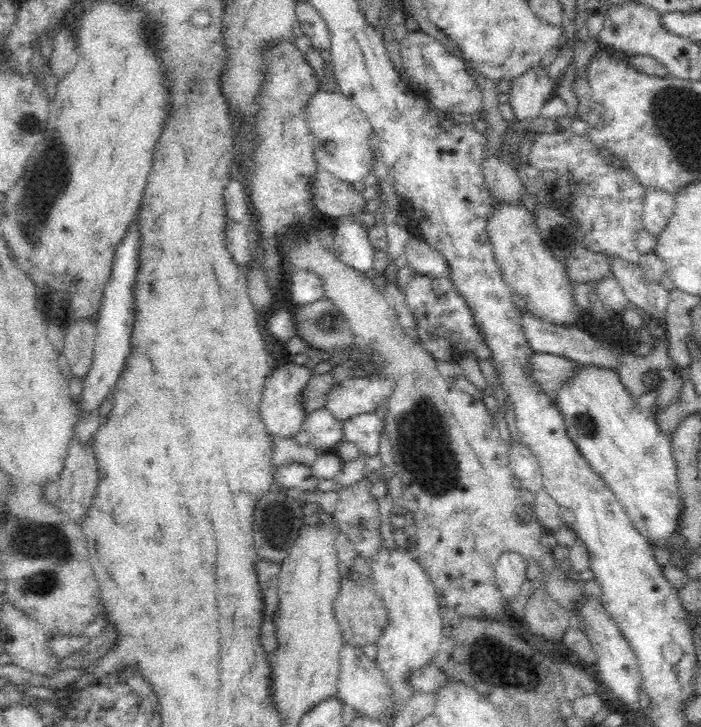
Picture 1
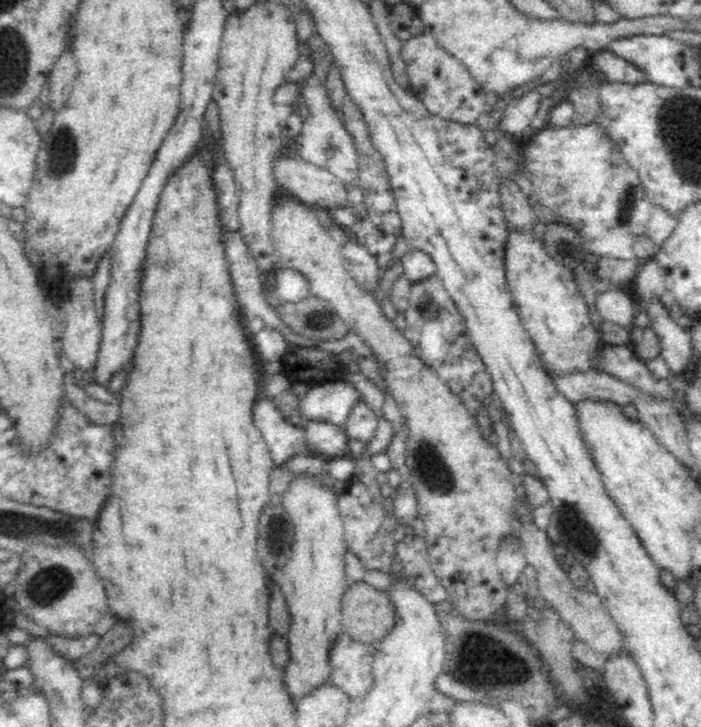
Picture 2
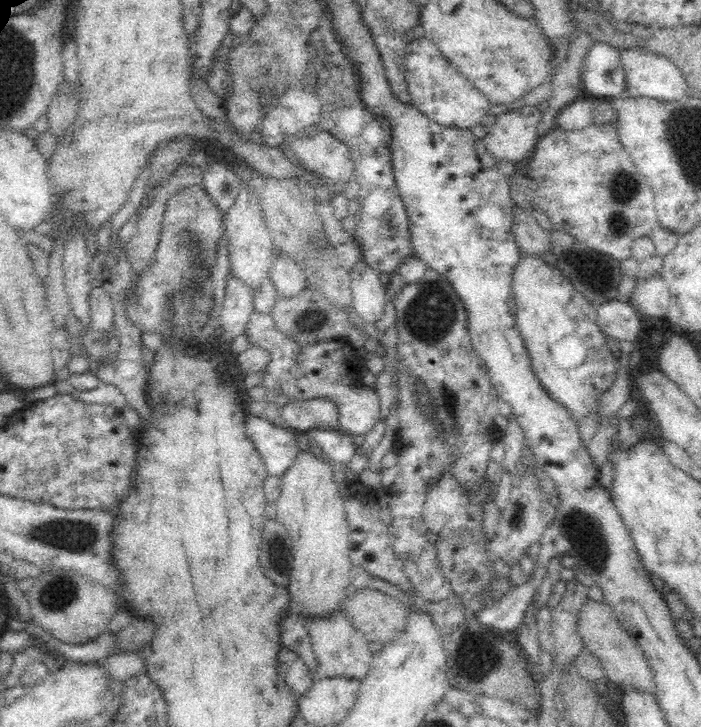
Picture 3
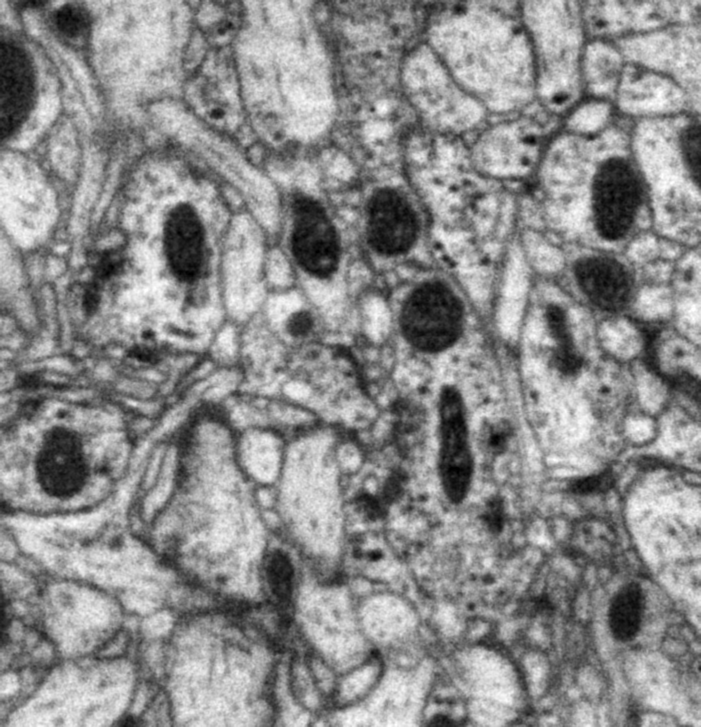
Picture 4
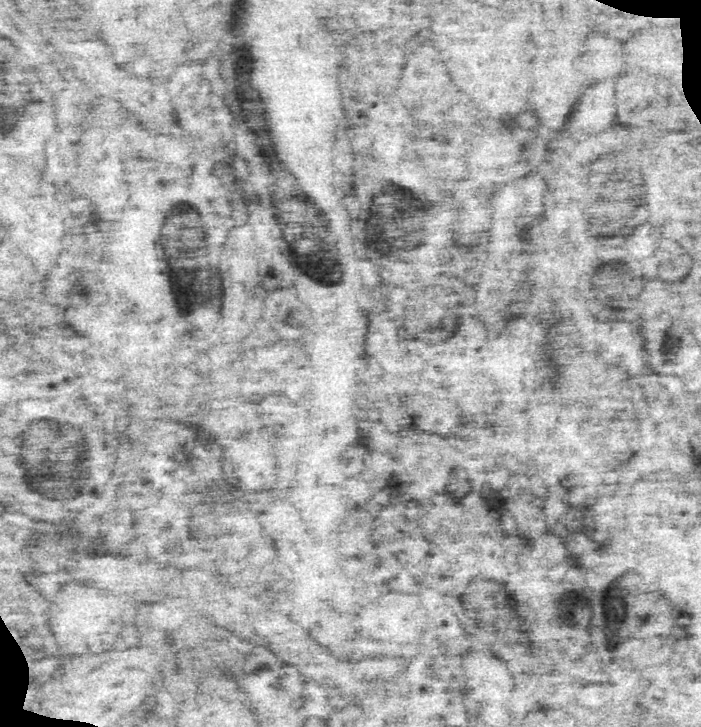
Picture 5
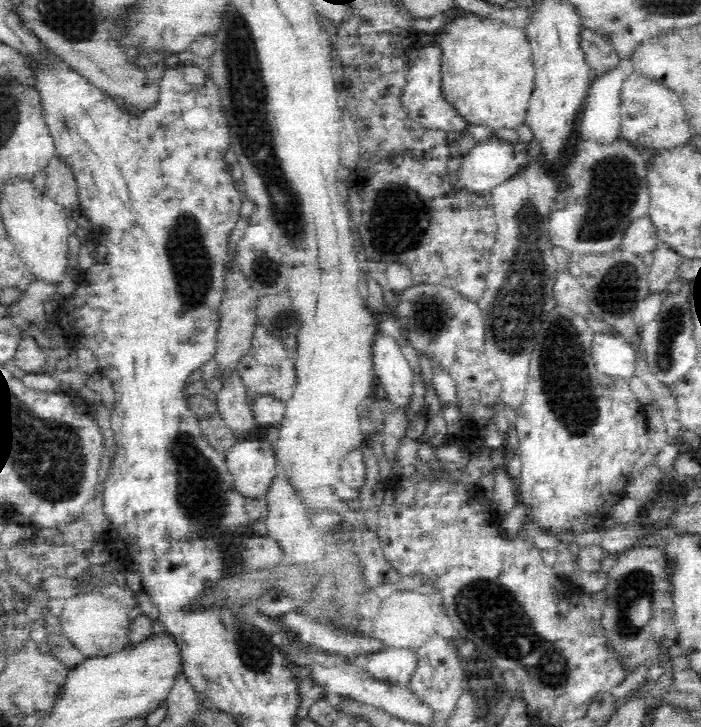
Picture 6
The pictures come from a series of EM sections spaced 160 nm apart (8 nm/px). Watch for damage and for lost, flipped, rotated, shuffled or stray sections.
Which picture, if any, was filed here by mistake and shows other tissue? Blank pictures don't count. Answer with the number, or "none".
none

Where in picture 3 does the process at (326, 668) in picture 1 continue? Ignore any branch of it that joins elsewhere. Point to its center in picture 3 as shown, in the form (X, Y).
(311, 507)

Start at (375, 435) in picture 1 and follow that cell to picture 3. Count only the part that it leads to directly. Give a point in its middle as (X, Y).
(332, 370)

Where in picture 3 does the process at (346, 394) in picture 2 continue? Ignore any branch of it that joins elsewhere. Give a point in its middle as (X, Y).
(315, 415)

